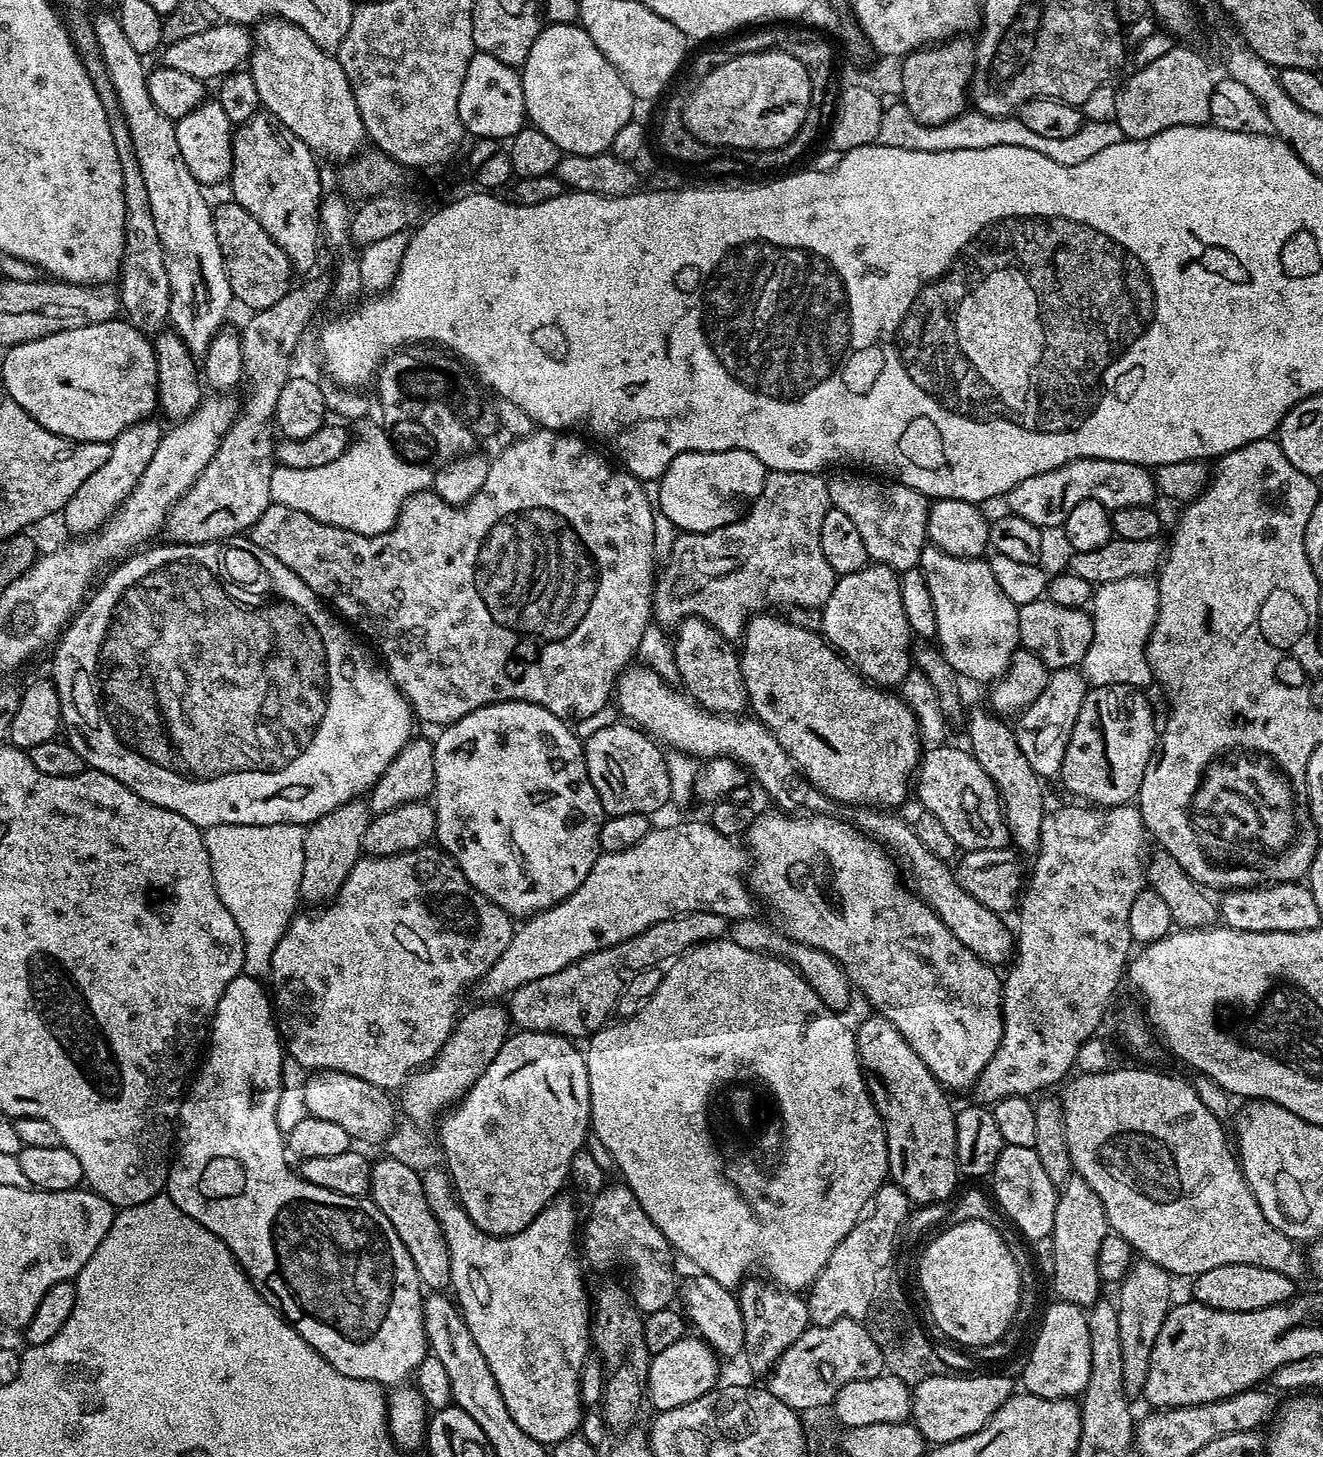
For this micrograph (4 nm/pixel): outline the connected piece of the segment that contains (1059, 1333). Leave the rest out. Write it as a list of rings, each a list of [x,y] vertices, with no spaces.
[[[1057,1299],[1044,1312],[1040,1320],[1040,1329],[1036,1332],[1036,1341],[1032,1344],[1032,1353],[1024,1364],[1023,1391],[1050,1398],[1066,1400],[1076,1398],[1084,1391],[1090,1378],[1090,1330],[1085,1309],[1076,1304],[1068,1304]]]

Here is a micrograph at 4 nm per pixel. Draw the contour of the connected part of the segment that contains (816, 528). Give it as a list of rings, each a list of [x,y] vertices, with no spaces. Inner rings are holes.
[[[769,471],[764,478],[762,486],[762,494],[758,494],[758,498],[748,511],[744,513],[740,519],[735,520],[733,524],[722,526],[718,530],[710,530],[709,532],[686,532],[677,535],[676,541],[672,543],[672,553],[666,558],[665,566],[659,573],[658,579],[654,585],[652,593],[652,615],[655,623],[661,626],[679,626],[687,616],[697,616],[706,621],[707,624],[714,625],[715,628],[723,634],[723,636],[733,642],[739,641],[744,635],[744,625],[748,623],[753,614],[764,614],[769,610],[780,610],[783,604],[793,604],[796,608],[816,608],[823,609],[824,604],[830,598],[830,594],[834,590],[837,582],[837,574],[834,570],[830,570],[830,562],[826,562],[826,557],[822,555],[822,518],[826,518],[830,507],[828,498],[828,480],[823,475],[815,472],[774,472]]]

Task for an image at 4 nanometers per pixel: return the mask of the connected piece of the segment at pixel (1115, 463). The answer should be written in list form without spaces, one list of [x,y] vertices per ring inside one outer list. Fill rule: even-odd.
[[[1082,458],[1071,460],[1069,464],[1058,466],[1046,474],[1034,474],[1034,478],[1026,478],[1026,482],[1018,482],[1018,486],[1014,486],[1014,490],[1007,494],[1006,508],[1018,518],[1024,518],[1041,530],[1048,530],[1059,529],[1066,514],[1070,514],[1078,502],[1102,502],[1102,506],[1111,510],[1151,505],[1152,499],[1157,499],[1157,496],[1153,473],[1145,465],[1110,458]]]

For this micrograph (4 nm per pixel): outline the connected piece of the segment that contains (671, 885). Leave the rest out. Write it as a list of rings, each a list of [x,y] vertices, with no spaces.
[[[692,820],[689,824],[672,824],[669,828],[653,827],[646,838],[638,842],[638,846],[630,846],[630,850],[621,852],[601,854],[594,862],[590,874],[586,874],[586,882],[582,882],[582,886],[578,886],[574,894],[527,917],[521,923],[524,925],[521,928],[519,925],[513,931],[510,946],[502,950],[498,962],[490,966],[488,973],[476,981],[475,999],[480,1002],[499,1001],[515,988],[526,986],[526,982],[534,982],[534,978],[546,978],[546,974],[554,974],[557,970],[562,970],[562,966],[578,962],[578,958],[586,954],[594,954],[618,942],[626,942],[626,938],[634,938],[634,934],[642,934],[642,930],[668,920],[671,916],[683,916],[685,912],[709,912],[718,914],[729,922],[751,917],[754,912],[754,897],[746,879],[750,856],[741,845],[740,849],[736,844],[739,843],[733,837],[718,834],[711,823],[699,824]]]

